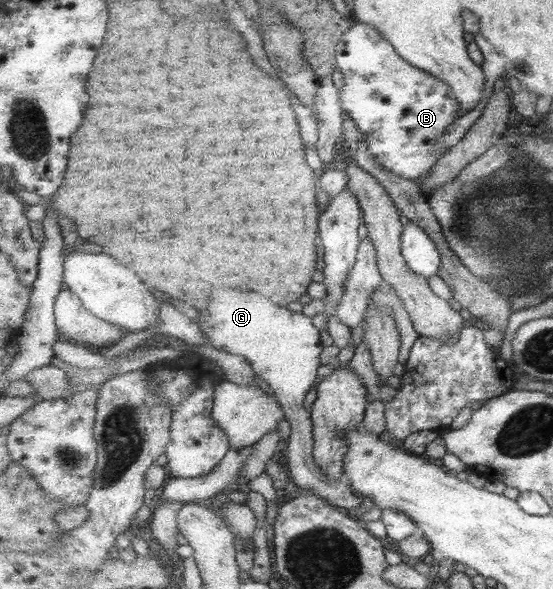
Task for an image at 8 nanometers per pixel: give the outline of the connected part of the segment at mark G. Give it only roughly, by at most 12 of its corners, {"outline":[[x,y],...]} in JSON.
{"outline":[[261,293],[198,317],[207,343],[242,355],[291,425],[299,492],[361,509],[351,480],[317,465],[305,397],[321,367],[313,319]]}

